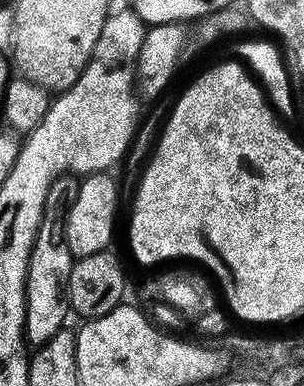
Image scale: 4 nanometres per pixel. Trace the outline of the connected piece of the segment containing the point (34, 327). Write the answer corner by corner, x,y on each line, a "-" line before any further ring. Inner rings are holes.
74,175
57,177
44,203
44,215
34,240
26,276
25,331
27,342
34,347
43,345
52,339
52,335
60,332
67,324
66,313
71,312
70,303
66,299
66,288
76,258
66,242
66,217
70,214
72,203
76,203
79,184
79,178

